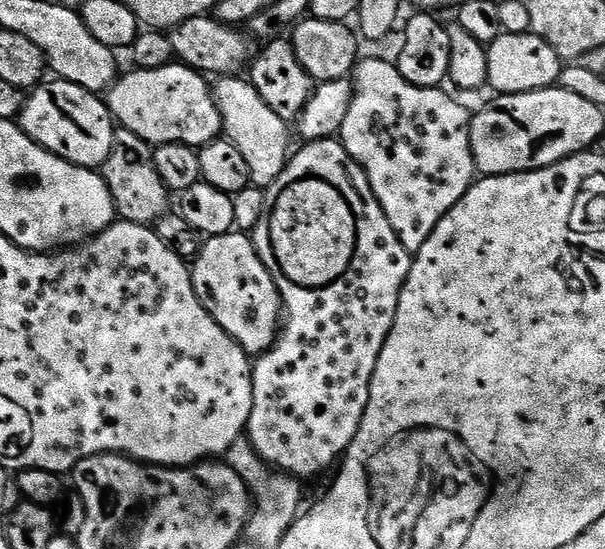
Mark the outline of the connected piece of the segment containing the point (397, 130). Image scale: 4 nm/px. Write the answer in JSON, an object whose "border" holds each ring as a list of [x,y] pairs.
{"border":[[[364,56],[355,67],[353,74],[355,94],[353,95],[353,103],[349,103],[349,115],[345,115],[341,140],[344,147],[349,151],[351,158],[365,171],[365,175],[369,179],[369,187],[373,187],[373,195],[377,195],[377,203],[381,203],[381,211],[385,211],[385,215],[389,219],[389,227],[393,227],[393,231],[397,231],[397,239],[401,239],[401,243],[407,248],[407,252],[413,255],[422,247],[425,239],[429,239],[429,235],[433,235],[437,223],[441,223],[443,216],[467,194],[468,189],[476,180],[477,170],[473,159],[473,151],[471,150],[472,114],[467,113],[466,107],[461,102],[454,101],[446,93],[446,88],[426,89],[425,87],[417,87],[405,80],[401,75],[398,64],[391,62],[390,65],[389,62],[382,61],[379,57],[366,57]]]}

